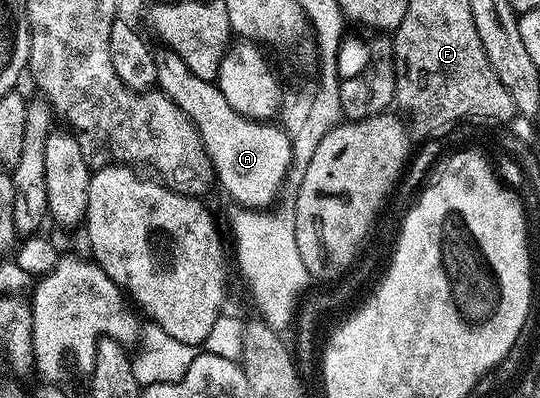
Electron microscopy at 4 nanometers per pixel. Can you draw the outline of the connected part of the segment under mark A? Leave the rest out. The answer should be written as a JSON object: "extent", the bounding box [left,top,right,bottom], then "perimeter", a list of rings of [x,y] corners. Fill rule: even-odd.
{"extent":[157,53,293,208],"perimeter":[[[162,53],[157,56],[157,61],[157,90],[167,95],[197,129],[214,168],[217,186],[222,186],[239,207],[269,208],[269,203],[281,193],[282,182],[290,175],[293,147],[286,131],[278,125],[273,127],[273,122],[231,111],[217,82],[209,83],[196,77],[196,73],[176,56]],[[229,123],[230,127],[226,127]]]}

